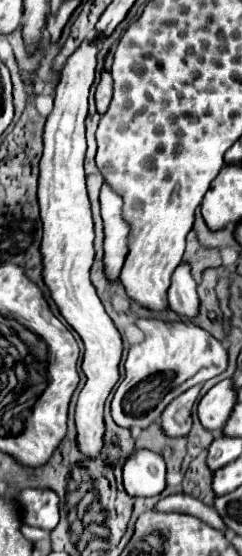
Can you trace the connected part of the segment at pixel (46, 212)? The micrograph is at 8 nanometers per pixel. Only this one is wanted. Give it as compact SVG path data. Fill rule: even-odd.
M84 40L80 48L68 58L68 64L60 72L60 82L56 86L54 108L46 120L44 128L44 156L40 160L40 182L38 182L38 202L40 218L44 222L44 236L40 252L44 256L44 282L50 288L50 296L56 302L60 314L66 322L80 334L84 342L84 362L82 372L86 374L86 384L80 390L76 404L76 428L80 452L96 456L102 448L104 420L102 410L108 394L118 382L118 362L122 356L122 340L112 320L104 312L100 298L90 282L90 266L94 262L94 228L90 202L84 184L84 120L88 114L88 90L94 82L98 46L94 40Z

